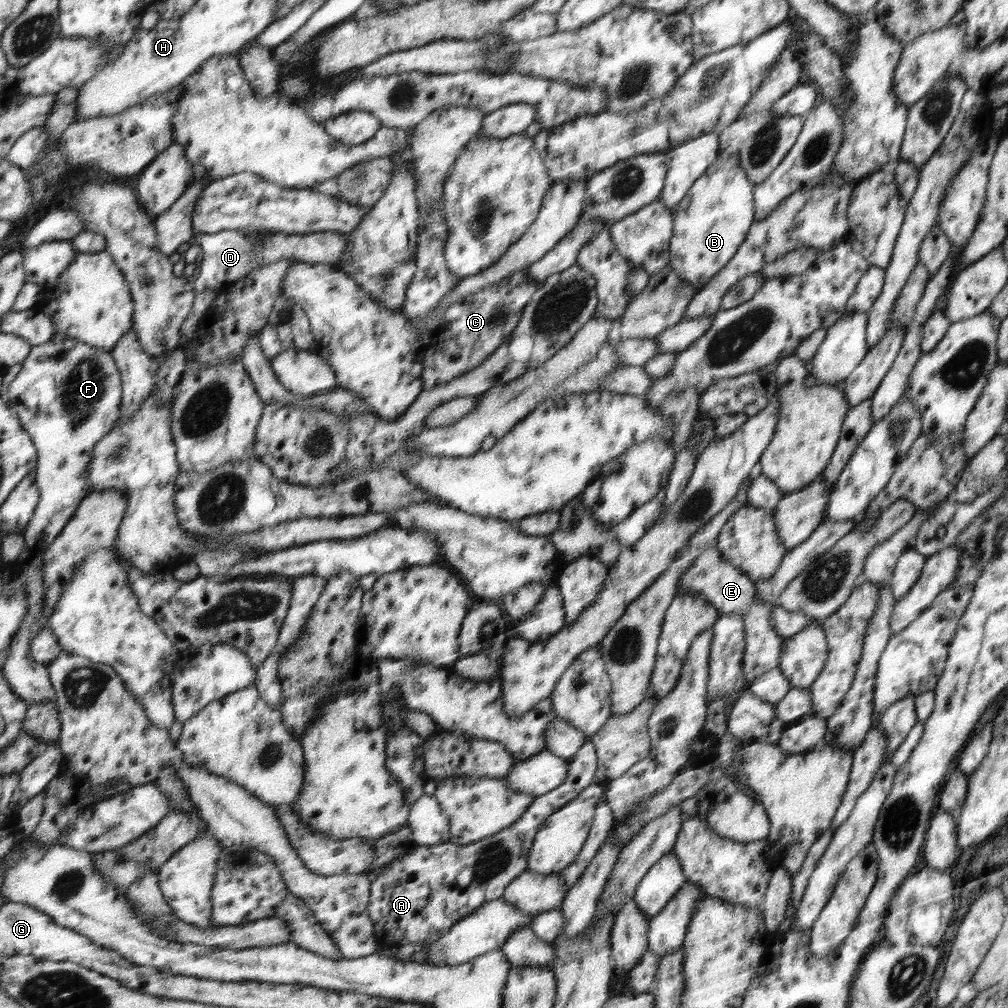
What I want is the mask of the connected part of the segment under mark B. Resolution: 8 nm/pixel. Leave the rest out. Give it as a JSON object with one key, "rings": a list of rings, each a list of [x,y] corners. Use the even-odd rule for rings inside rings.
{"rings":[[[721,152],[704,174],[693,182],[686,196],[671,209],[673,218],[673,236],[669,242],[669,264],[677,271],[683,282],[704,288],[726,266],[747,238],[751,226],[755,223],[754,188],[747,178],[746,170],[740,166],[739,154]]]}

